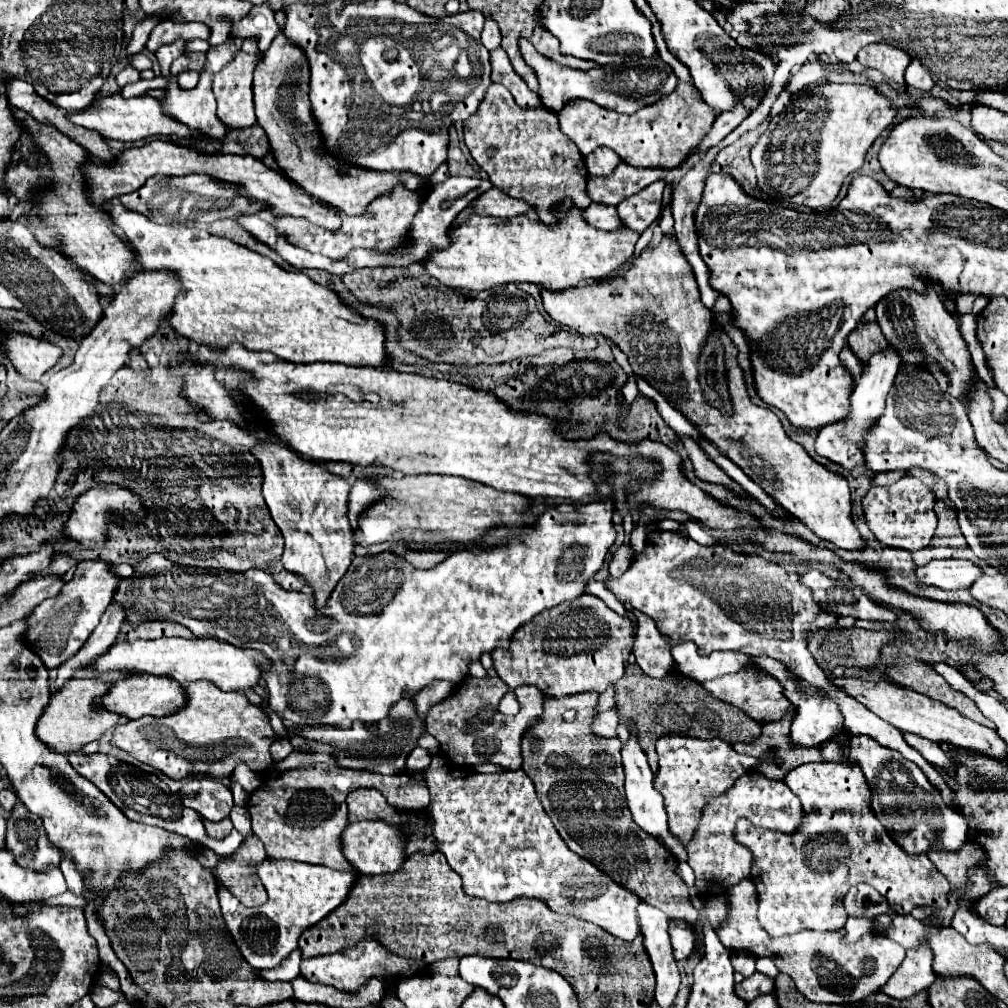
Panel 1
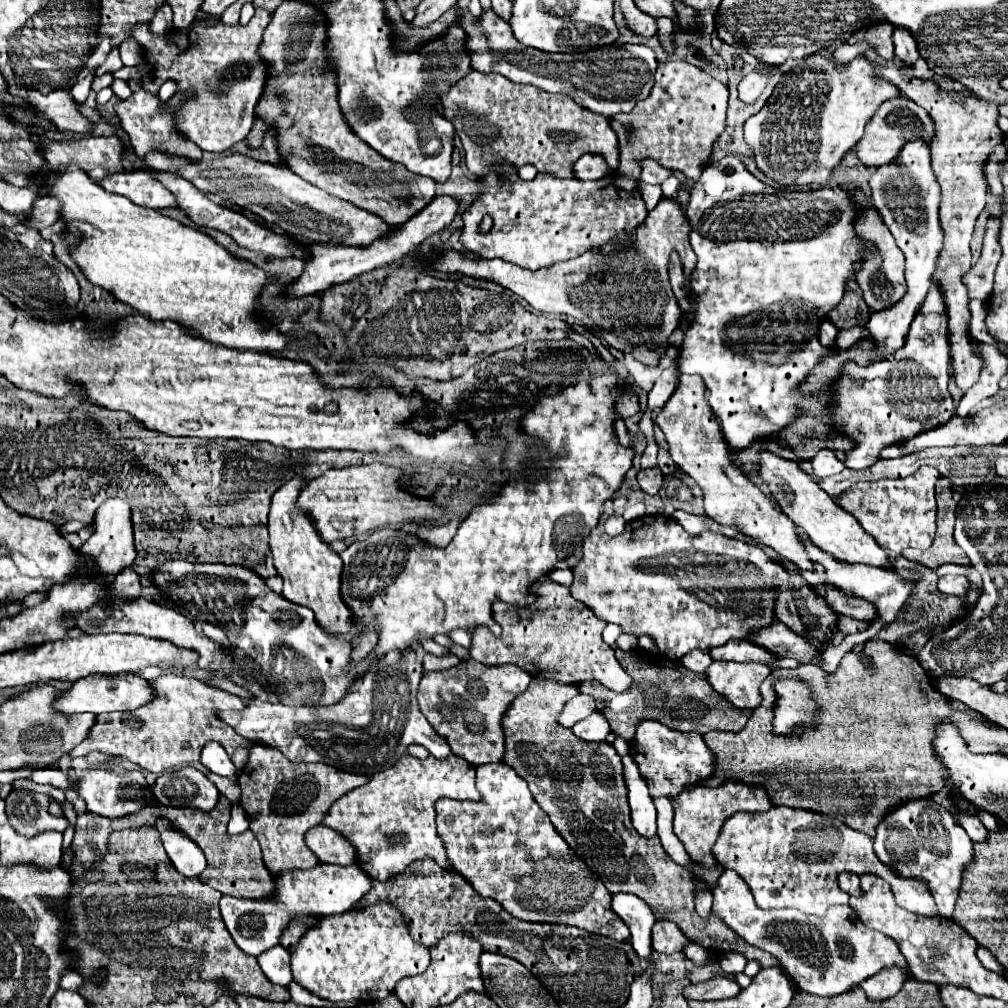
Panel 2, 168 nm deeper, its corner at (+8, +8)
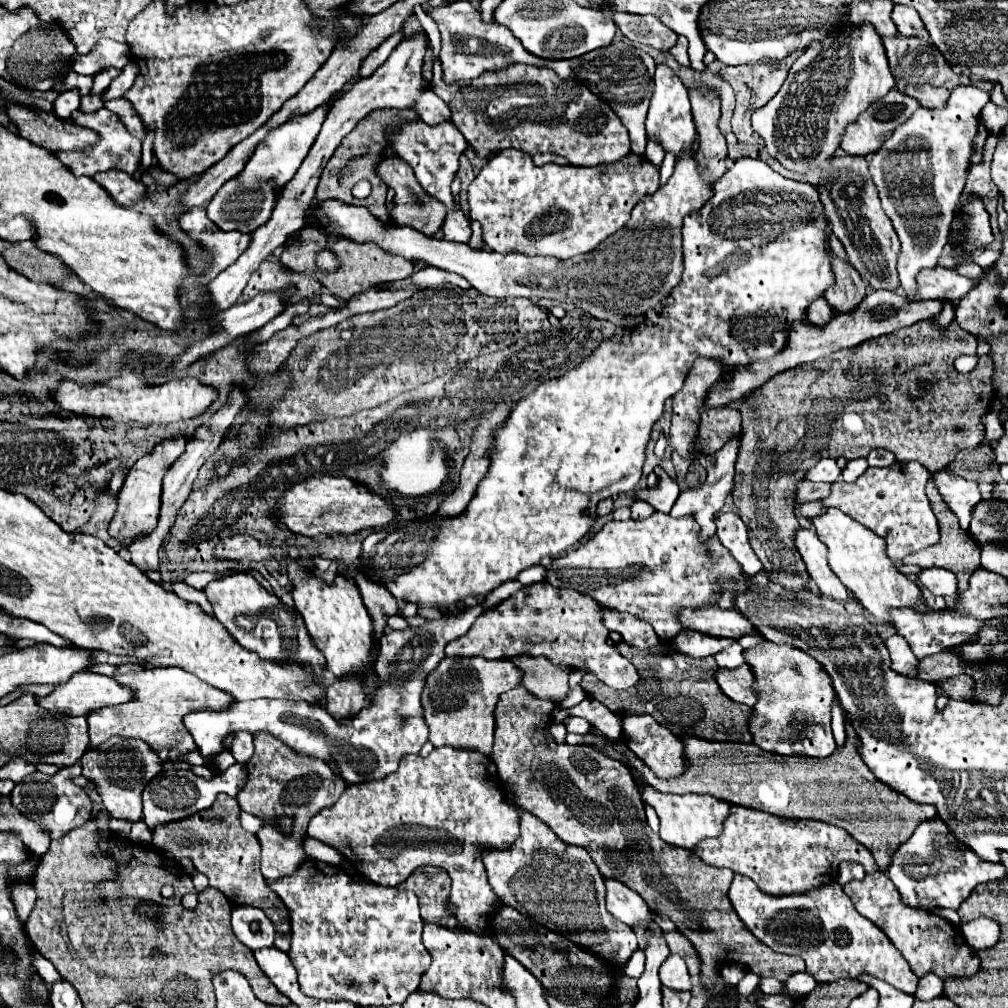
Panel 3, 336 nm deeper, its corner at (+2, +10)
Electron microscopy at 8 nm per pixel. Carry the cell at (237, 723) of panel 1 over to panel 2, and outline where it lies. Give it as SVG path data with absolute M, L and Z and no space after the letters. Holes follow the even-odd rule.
M169 671L155 679L155 691L157 697L149 705L139 707L137 711L99 715L91 733L81 743L81 751L71 751L71 755L77 757L87 755L91 751L99 751L109 757L129 759L131 763L159 775L165 769L199 761L203 747L211 741L217 741L229 757L233 757L237 749L249 751L253 747L249 739L243 739L239 733L235 733L233 727L227 727L227 723L219 719L219 711L243 709L245 703L241 697Z

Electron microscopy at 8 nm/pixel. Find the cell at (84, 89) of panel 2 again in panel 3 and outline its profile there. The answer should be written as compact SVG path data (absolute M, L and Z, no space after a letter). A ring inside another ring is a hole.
M67 91L67 93L61 93L55 103L53 103L53 113L55 117L59 119L69 119L71 113L75 109L79 109L79 101L81 101L81 95L77 91Z

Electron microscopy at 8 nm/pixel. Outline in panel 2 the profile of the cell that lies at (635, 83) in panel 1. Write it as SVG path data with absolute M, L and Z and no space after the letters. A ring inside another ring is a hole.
M491 9L483 11L479 23L473 23L469 11L461 11L461 25L469 35L467 49L471 53L471 67L475 71L501 73L515 83L529 83L547 93L565 93L581 107L607 117L619 111L631 111L637 101L645 99L653 87L655 71L659 65L655 53L645 45L611 43L571 55L545 53L539 49L523 47L511 35L509 23L497 17Z

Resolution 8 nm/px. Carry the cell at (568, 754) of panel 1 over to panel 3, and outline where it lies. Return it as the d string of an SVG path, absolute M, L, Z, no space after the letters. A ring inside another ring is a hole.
M523 687L503 693L497 703L495 743L493 743L491 759L499 769L499 779L505 785L505 791L511 791L513 801L517 801L521 809L535 813L537 819L547 823L561 841L587 849L587 853L597 863L603 877L611 877L625 883L647 901L649 909L655 915L667 915L669 919L673 919L677 929L683 931L683 935L687 935L687 939L697 949L697 955L701 959L701 981L705 989L715 987L719 965L731 963L731 961L747 967L751 973L759 977L775 977L779 981L785 981L793 973L805 971L805 961L801 957L775 953L773 949L765 947L753 933L749 933L745 925L741 925L741 919L737 917L727 897L729 885L733 881L733 873L729 869L705 865L691 851L667 845L665 841L661 841L657 833L649 829L645 821L645 809L643 809L639 787L633 783L633 777L623 763L595 749L589 749L587 745L567 745L567 743L557 745L553 741L549 733L549 725L551 725L549 713L553 707L555 705L551 701L537 699L531 693L527 693L527 689ZM627 825L647 825L647 835L639 835L635 841L631 841L627 837Z

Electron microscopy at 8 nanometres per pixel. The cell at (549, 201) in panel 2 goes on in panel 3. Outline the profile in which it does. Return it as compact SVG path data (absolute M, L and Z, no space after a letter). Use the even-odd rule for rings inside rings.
M505 149L499 155L491 157L469 185L469 217L471 221L481 223L485 245L491 251L569 259L593 251L609 235L625 227L631 209L639 203L639 199L659 189L659 169L661 167L653 165L645 155L637 153L629 153L629 157L623 157L613 165L575 167L547 163L543 167L537 167L533 165L531 155L517 149Z

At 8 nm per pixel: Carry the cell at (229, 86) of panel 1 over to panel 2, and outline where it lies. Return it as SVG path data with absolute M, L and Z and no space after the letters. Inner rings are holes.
M255 11L245 27L225 25L221 21L207 27L195 21L189 27L175 31L171 43L167 43L165 37L151 37L147 23L133 27L133 37L143 45L145 59L153 67L143 79L143 89L157 93L165 79L177 79L177 91L185 91L187 87L195 89L195 101L181 107L177 129L203 151L227 151L249 135L255 123L253 109L265 85L265 67L257 55L257 45L261 43L263 29L269 21L269 11Z

